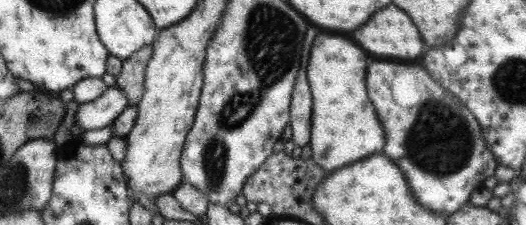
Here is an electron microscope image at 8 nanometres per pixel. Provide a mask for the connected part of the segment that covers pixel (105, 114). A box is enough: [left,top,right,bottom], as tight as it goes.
[75,85,127,131]

